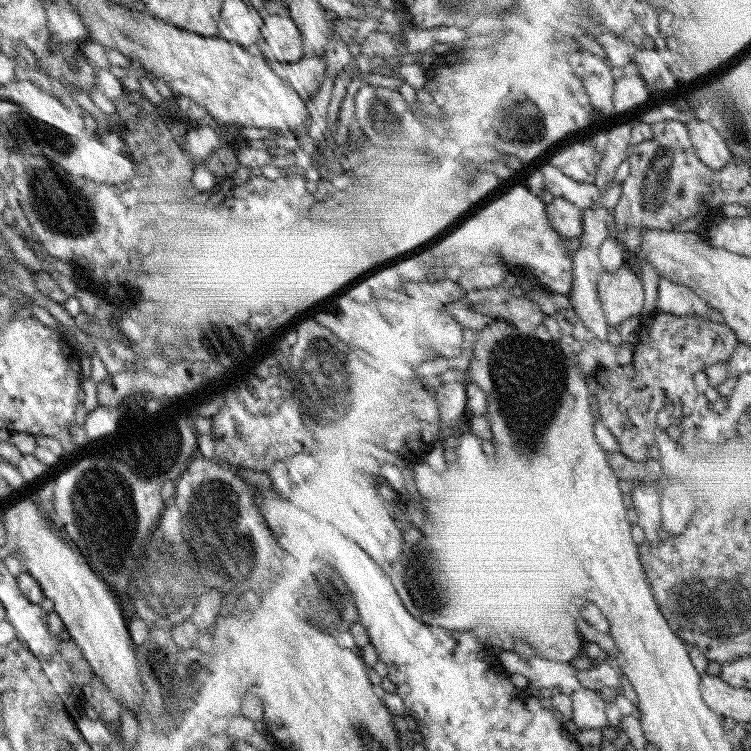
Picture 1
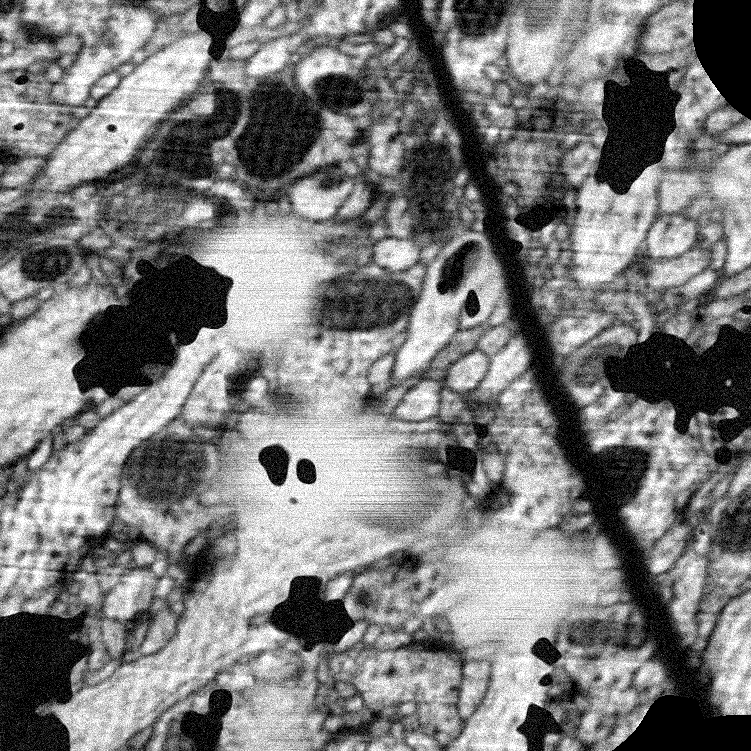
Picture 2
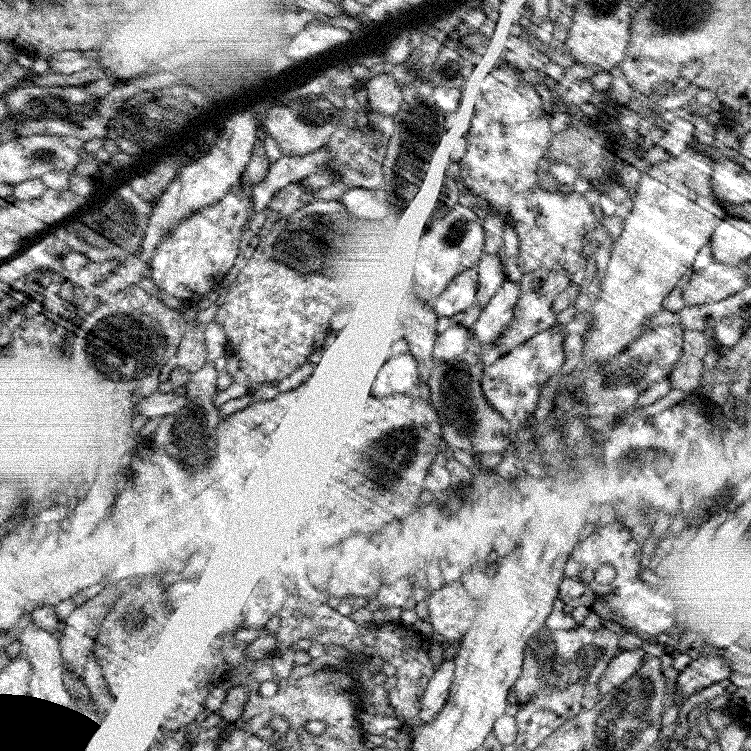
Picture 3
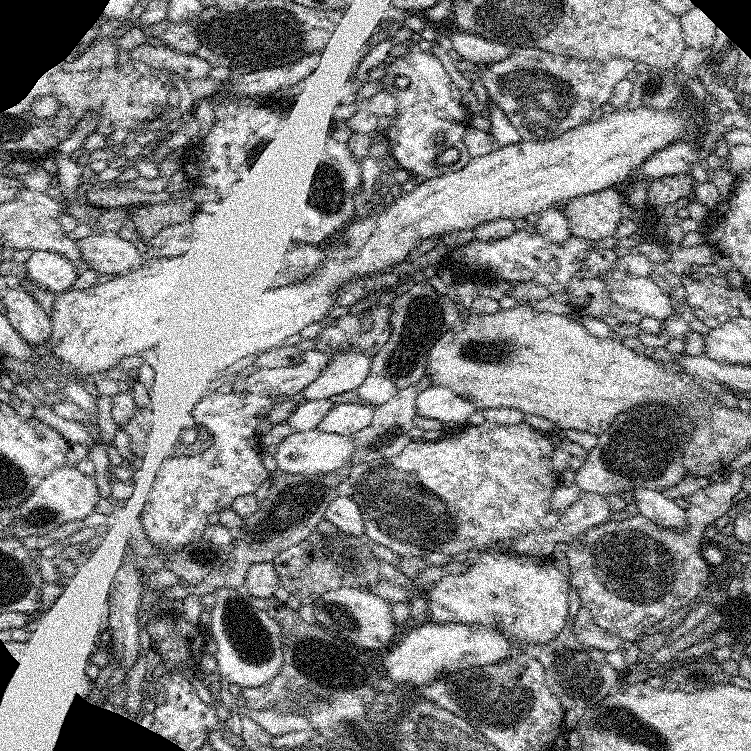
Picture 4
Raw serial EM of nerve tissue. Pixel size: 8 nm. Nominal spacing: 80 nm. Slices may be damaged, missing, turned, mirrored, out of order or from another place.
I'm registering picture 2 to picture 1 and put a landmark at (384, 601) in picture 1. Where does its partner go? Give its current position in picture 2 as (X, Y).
(138, 427)

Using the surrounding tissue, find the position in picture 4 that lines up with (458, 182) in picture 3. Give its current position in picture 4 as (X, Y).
(266, 486)

